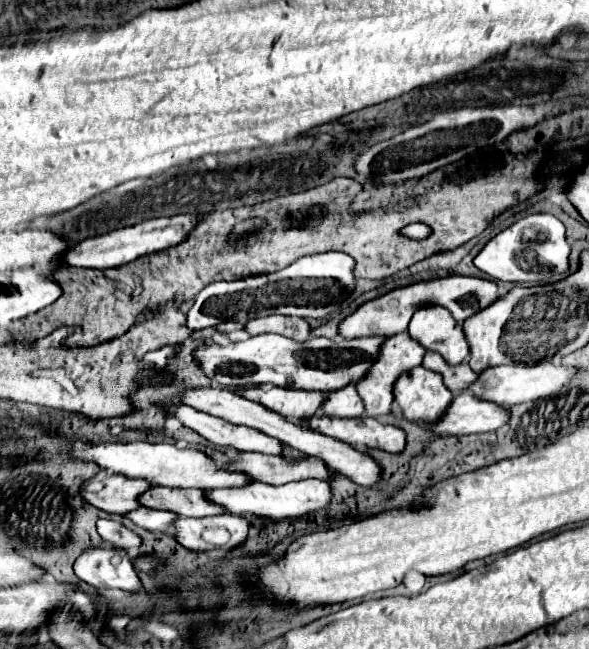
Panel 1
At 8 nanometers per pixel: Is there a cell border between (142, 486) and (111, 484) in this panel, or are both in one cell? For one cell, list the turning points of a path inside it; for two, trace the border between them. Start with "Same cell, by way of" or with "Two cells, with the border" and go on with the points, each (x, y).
Same cell, by way of (132, 488)

